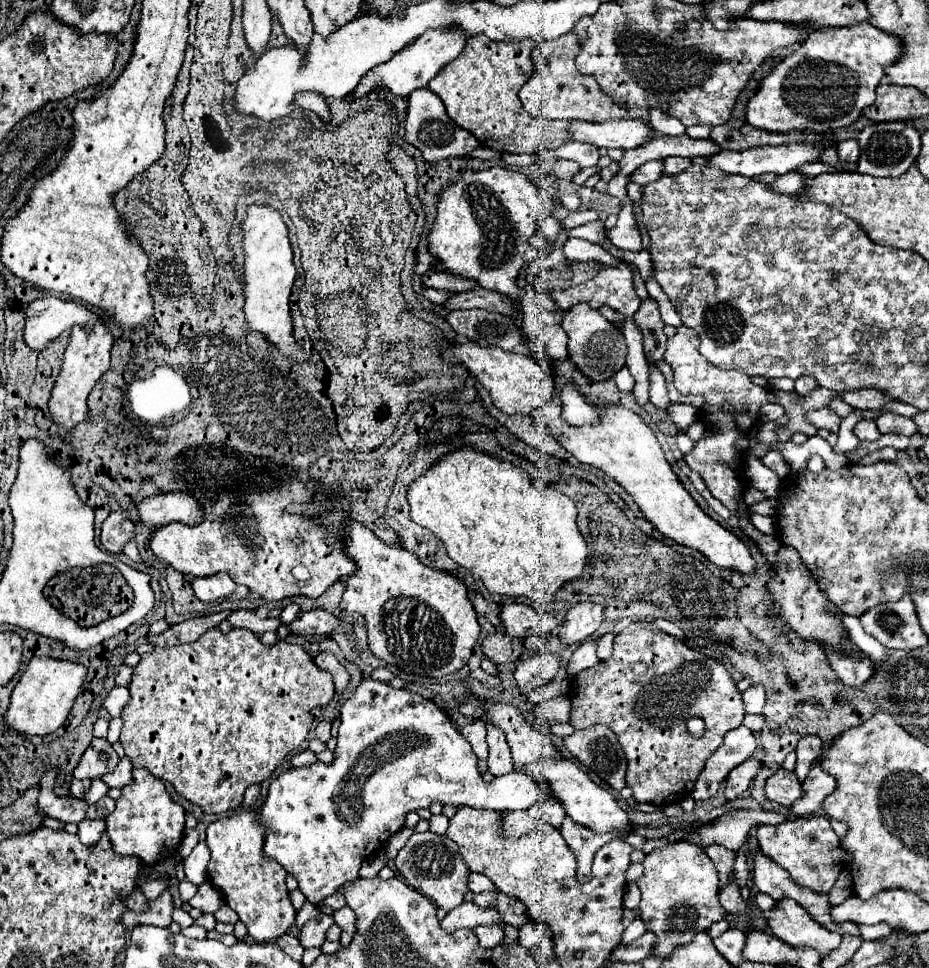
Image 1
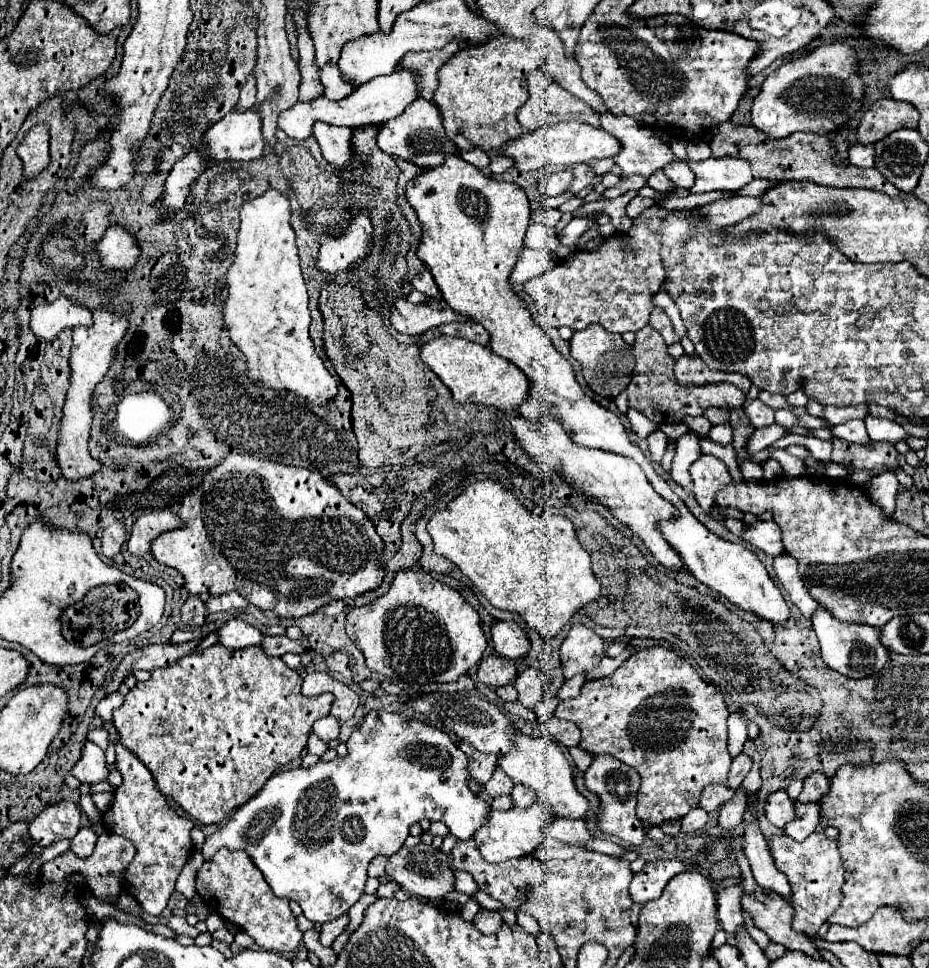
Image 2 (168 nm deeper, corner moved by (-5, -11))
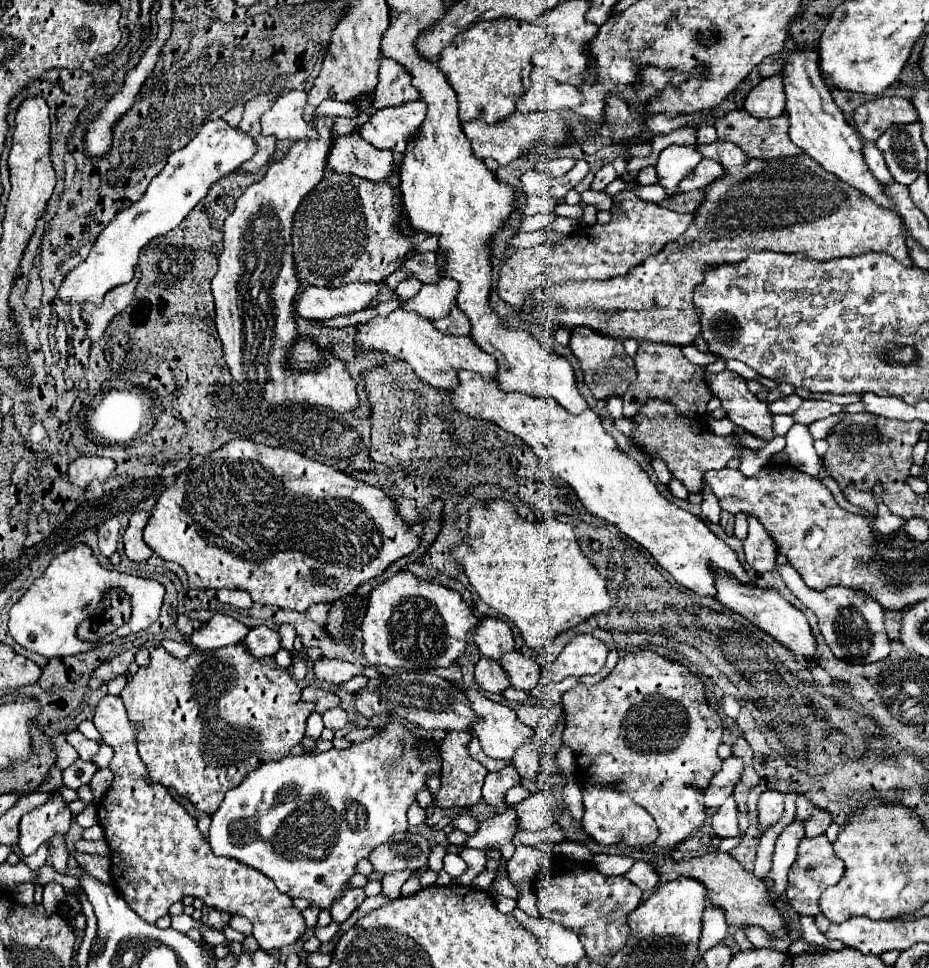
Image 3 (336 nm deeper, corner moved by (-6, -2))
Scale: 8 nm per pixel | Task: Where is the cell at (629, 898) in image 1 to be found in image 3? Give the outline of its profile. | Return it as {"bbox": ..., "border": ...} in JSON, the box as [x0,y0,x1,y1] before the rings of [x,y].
{"bbox":[625,860,659,890],"border":[[[637,860],[633,868],[625,874],[625,878],[631,884],[639,886],[641,890],[655,890],[659,884],[659,874],[655,874],[655,868],[651,866],[651,862],[645,862],[645,860]]]}

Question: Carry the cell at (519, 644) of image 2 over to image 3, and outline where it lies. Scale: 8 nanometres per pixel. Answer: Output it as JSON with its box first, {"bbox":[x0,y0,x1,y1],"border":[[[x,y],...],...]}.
{"bbox":[473,618,513,660],"border":[[[483,618],[477,630],[473,632],[473,640],[481,652],[481,656],[499,660],[503,654],[513,650],[513,632],[507,622],[497,618]]]}

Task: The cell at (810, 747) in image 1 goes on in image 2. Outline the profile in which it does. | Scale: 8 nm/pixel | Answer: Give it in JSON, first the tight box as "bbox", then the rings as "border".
{"bbox":[798,773,830,803],"border":[[[812,773],[804,779],[804,789],[798,795],[798,801],[804,801],[804,803],[816,801],[818,803],[818,799],[822,799],[822,795],[826,793],[826,787],[830,787],[830,779],[822,773]]]}

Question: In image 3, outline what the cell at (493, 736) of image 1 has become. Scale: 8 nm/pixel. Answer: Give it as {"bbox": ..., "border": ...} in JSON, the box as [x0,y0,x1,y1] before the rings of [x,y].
{"bbox":[483,764,521,810],"border":[[[513,764],[499,772],[489,772],[485,776],[485,784],[483,784],[483,802],[501,810],[505,806],[507,790],[517,786],[519,782],[521,782],[521,776]]]}

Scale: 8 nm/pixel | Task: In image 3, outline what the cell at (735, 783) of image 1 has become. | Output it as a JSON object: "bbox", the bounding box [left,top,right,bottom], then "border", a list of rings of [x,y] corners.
{"bbox":[711,796,739,838],"border":[[[731,796],[717,808],[711,826],[713,826],[713,832],[715,832],[717,838],[735,838],[735,836],[739,836],[737,804]]]}

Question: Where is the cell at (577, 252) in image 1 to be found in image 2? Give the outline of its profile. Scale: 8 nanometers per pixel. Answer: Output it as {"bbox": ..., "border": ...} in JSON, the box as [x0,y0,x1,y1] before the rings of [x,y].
{"bbox":[524,223,576,259],"border":[[[532,223],[528,227],[528,233],[524,237],[524,245],[530,249],[544,249],[548,253],[556,253],[558,259],[566,259],[576,249],[576,247],[562,245],[558,241],[558,235],[554,231],[546,231],[546,225],[542,225],[542,223]]]}

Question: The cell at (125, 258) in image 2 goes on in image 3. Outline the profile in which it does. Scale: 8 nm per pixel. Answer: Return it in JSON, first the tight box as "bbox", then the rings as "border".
{"bbox":[57,120,255,304],"border":[[[223,120],[203,124],[197,136],[185,148],[171,154],[165,168],[151,180],[143,198],[119,212],[113,222],[103,228],[87,260],[83,260],[73,272],[65,276],[57,296],[67,302],[99,304],[111,288],[127,284],[133,278],[139,250],[155,236],[177,228],[195,208],[195,204],[209,192],[209,188],[219,178],[239,168],[247,158],[251,158],[251,154],[255,154],[255,142],[243,136],[241,130],[231,130],[231,126],[227,126]]]}

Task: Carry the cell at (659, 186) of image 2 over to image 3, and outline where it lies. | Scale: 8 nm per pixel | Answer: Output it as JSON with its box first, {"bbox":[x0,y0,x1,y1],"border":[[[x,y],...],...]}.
{"bbox":[637,166,657,184],"border":[[[647,166],[647,168],[641,168],[639,174],[637,174],[637,182],[639,184],[655,184],[657,182],[657,170],[655,166]]]}

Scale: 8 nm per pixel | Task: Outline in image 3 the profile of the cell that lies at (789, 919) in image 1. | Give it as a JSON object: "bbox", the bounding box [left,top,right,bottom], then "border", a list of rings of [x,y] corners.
{"bbox":[653,852,787,934],"border":[[[709,852],[705,856],[681,860],[681,862],[675,862],[671,858],[661,858],[661,860],[653,862],[653,866],[659,872],[660,885],[679,876],[695,878],[697,882],[701,882],[707,890],[705,896],[707,896],[709,906],[723,908],[729,926],[751,926],[753,924],[753,926],[765,928],[771,934],[783,934],[783,930],[787,930],[785,918],[779,914],[779,910],[775,908],[775,904],[767,896],[767,882],[745,872],[743,866],[735,858],[731,858],[729,854]]]}

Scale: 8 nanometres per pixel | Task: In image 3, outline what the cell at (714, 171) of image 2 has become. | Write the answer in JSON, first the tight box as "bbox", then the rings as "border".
{"bbox":[679,158,723,192],"border":[[[703,158],[679,184],[679,192],[689,192],[695,188],[707,188],[709,182],[713,182],[715,178],[719,178],[719,174],[723,174],[723,166],[719,166],[717,162],[711,162],[709,158]]]}

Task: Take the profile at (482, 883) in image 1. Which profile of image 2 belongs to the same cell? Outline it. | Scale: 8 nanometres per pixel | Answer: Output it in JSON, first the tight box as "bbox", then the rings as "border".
{"bbox":[454,871,478,895],"border":[[[454,871],[454,873],[456,873],[456,891],[466,893],[466,895],[476,895],[478,893],[478,885],[472,879],[472,875],[460,873],[460,871]]]}

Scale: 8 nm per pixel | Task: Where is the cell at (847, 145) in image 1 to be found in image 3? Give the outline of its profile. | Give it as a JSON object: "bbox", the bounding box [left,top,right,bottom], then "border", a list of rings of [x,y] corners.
{"bbox":[863,142,893,184],"border":[[[865,142],[863,144],[863,156],[865,156],[865,162],[869,166],[869,170],[875,174],[875,178],[881,182],[881,184],[893,184],[893,176],[891,172],[887,170],[887,164],[885,164],[885,158],[881,154],[881,150],[875,146],[875,142]]]}

